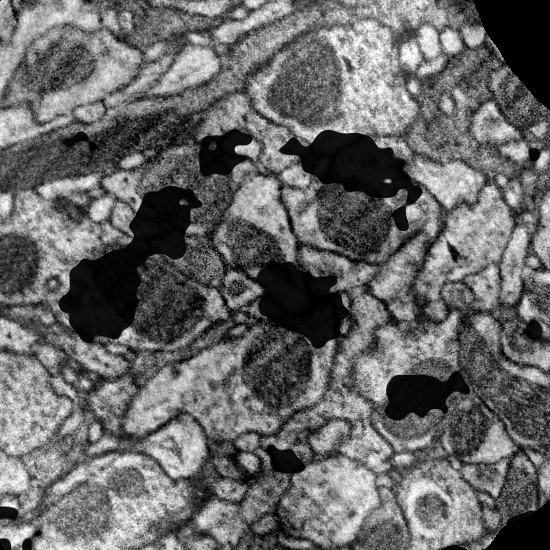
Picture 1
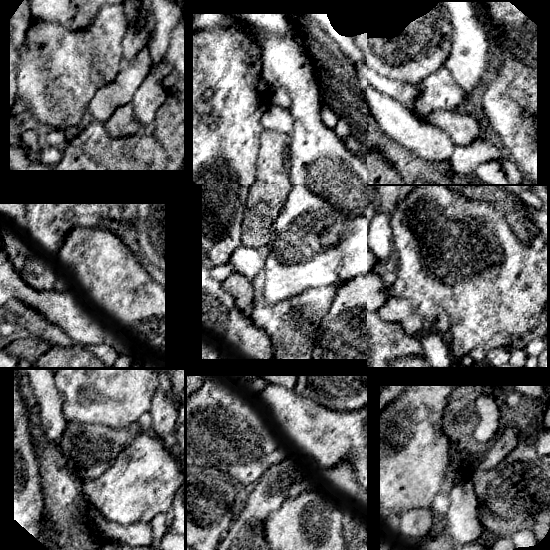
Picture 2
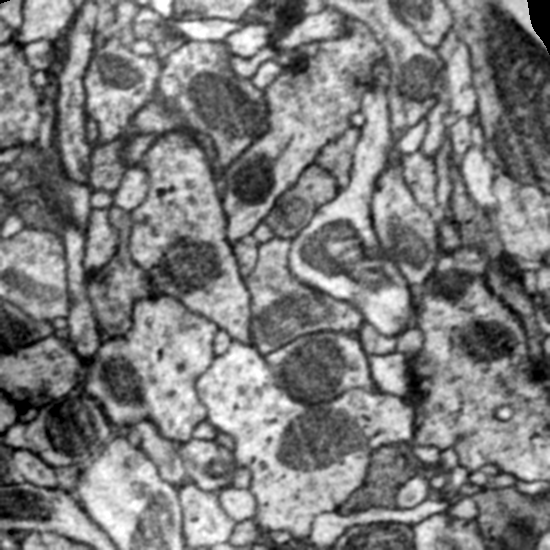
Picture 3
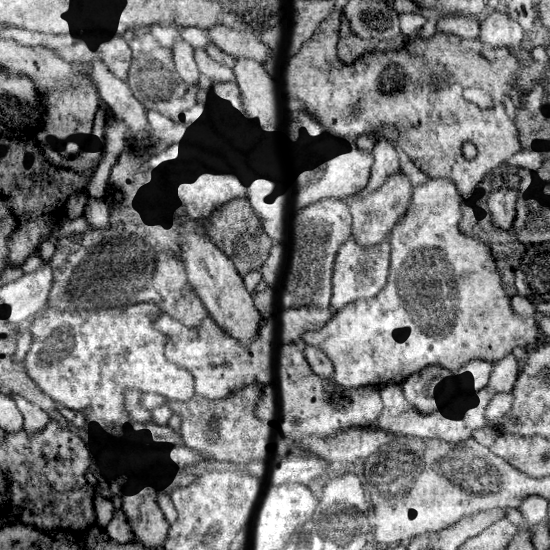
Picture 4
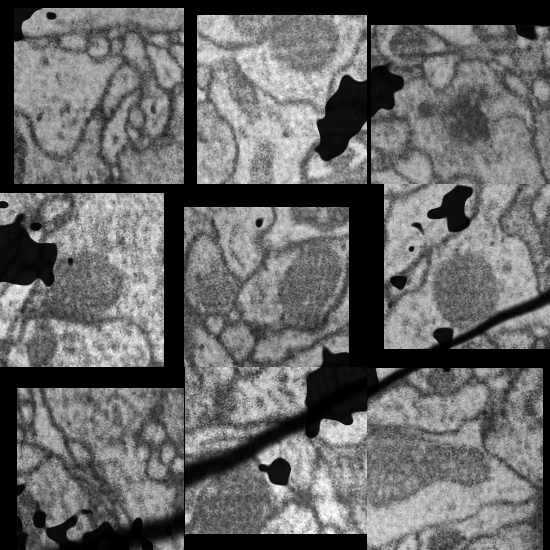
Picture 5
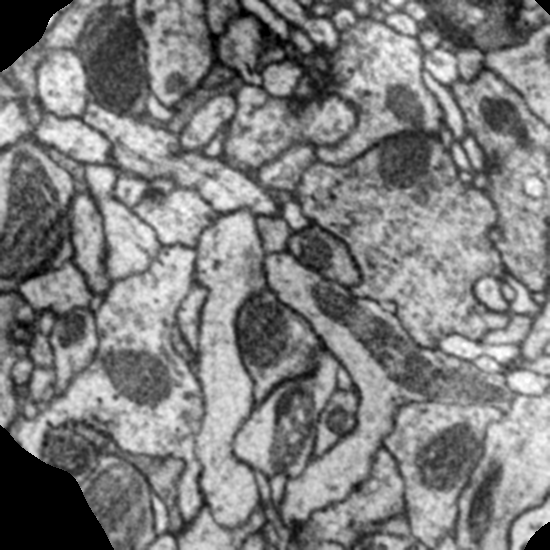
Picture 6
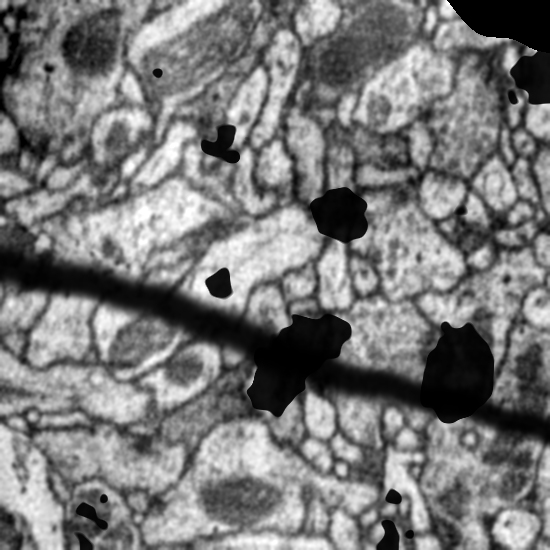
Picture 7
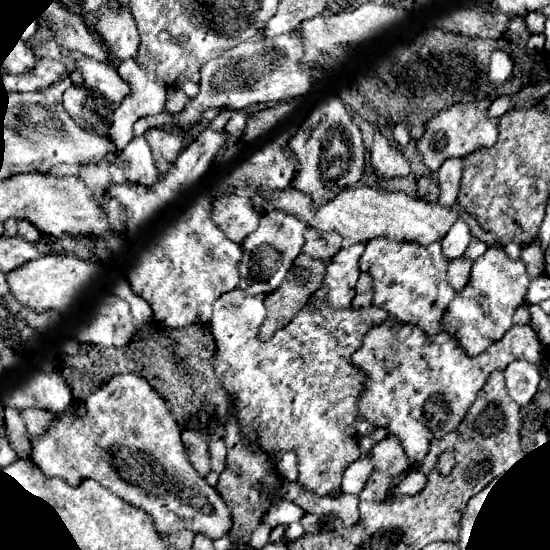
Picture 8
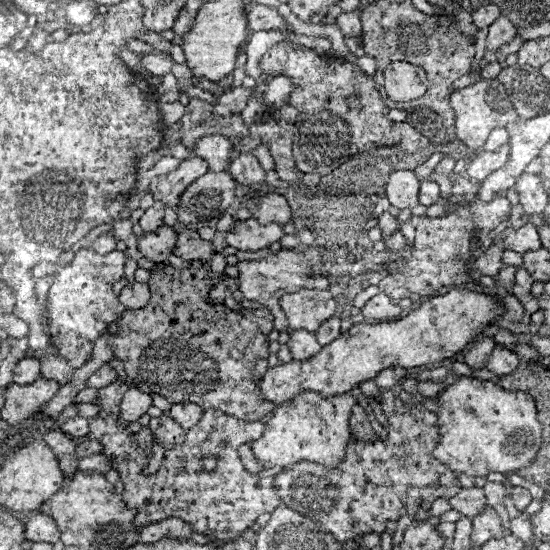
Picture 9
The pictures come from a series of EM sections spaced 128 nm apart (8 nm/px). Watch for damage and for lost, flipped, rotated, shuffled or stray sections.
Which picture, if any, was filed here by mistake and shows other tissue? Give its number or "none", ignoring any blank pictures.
9

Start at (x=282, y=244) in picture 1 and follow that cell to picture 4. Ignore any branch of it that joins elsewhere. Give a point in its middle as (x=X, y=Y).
(x=331, y=170)

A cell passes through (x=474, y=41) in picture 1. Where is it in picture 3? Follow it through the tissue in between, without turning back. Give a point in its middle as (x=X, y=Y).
(x=465, y=508)

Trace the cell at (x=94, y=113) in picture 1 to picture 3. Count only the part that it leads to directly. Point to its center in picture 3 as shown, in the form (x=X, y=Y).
(x=459, y=134)

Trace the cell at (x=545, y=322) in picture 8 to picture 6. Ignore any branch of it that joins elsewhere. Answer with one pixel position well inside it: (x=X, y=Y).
(x=401, y=23)

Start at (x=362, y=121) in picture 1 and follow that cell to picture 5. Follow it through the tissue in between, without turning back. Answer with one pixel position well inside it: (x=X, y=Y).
(x=505, y=163)

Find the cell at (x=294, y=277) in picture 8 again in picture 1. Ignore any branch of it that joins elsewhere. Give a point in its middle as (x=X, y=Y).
(x=202, y=263)

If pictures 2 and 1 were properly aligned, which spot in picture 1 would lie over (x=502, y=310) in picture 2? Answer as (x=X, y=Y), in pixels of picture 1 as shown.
(x=369, y=52)

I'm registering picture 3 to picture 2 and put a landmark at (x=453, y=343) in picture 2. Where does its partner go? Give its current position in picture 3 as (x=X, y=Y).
(x=414, y=420)

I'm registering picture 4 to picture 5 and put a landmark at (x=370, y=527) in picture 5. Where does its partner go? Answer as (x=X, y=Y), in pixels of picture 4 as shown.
(x=371, y=537)

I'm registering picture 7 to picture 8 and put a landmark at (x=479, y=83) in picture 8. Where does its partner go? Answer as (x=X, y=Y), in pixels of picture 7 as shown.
(x=403, y=41)

